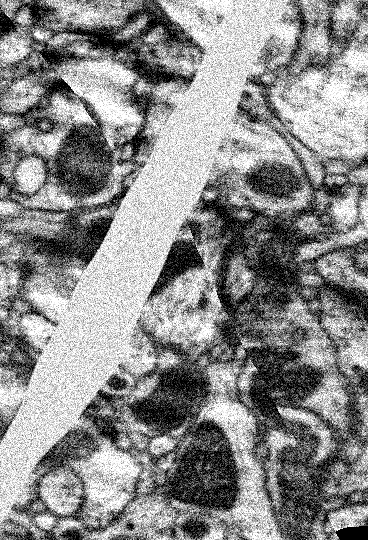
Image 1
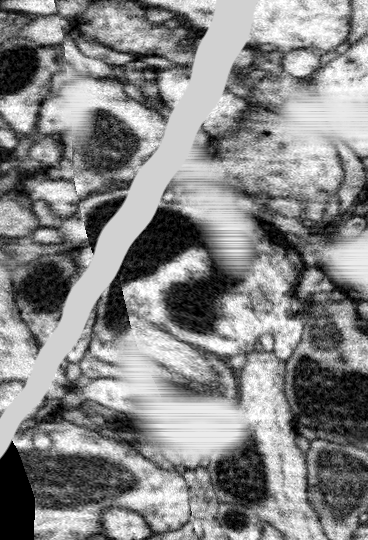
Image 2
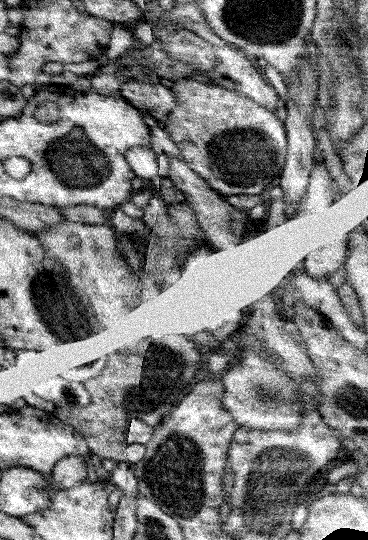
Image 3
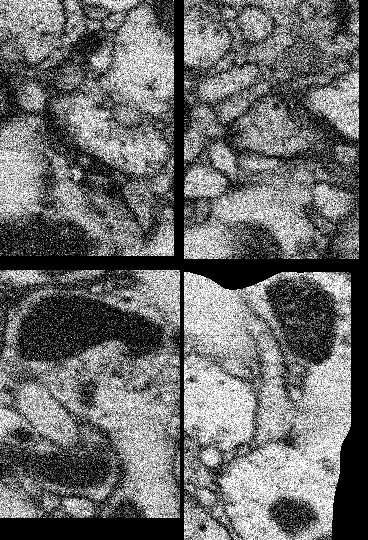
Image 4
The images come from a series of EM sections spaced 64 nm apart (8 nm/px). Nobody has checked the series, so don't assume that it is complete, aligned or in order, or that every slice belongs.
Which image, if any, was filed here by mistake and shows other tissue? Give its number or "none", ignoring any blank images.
none

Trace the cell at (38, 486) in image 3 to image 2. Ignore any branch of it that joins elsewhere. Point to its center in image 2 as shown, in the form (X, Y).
(122, 526)

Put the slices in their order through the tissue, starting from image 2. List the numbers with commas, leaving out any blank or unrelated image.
2, 4, 1, 3

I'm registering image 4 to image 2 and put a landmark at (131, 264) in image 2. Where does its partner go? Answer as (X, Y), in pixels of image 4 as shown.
(46, 346)

